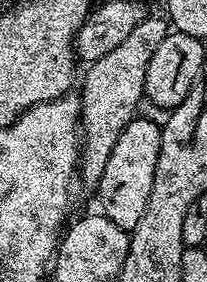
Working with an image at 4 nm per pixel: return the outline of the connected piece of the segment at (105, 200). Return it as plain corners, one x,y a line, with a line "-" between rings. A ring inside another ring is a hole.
135,116
128,127
120,131
120,139
116,139
116,147
112,147
104,175
100,175
96,186
97,208
102,216
112,219
116,227
127,231
134,230
144,216
144,207
148,207
148,195
152,195
152,183
156,179
156,159
160,159
162,125
142,116

